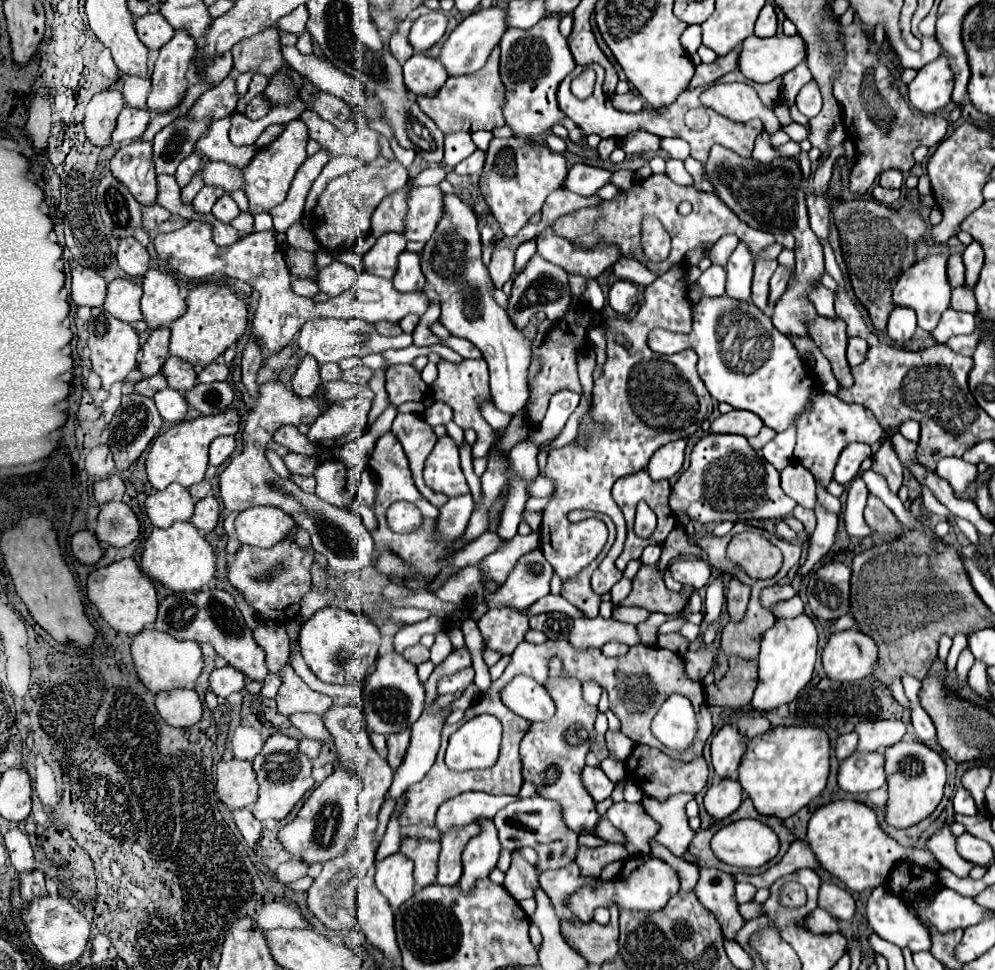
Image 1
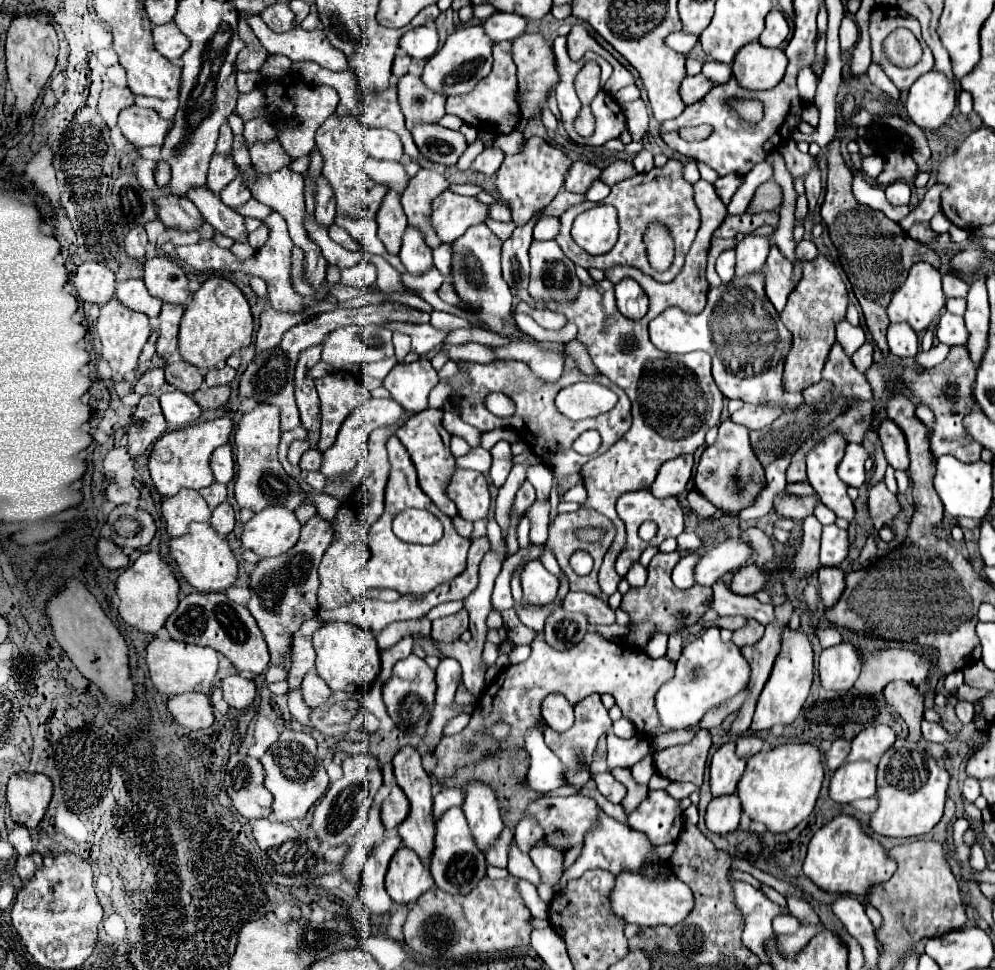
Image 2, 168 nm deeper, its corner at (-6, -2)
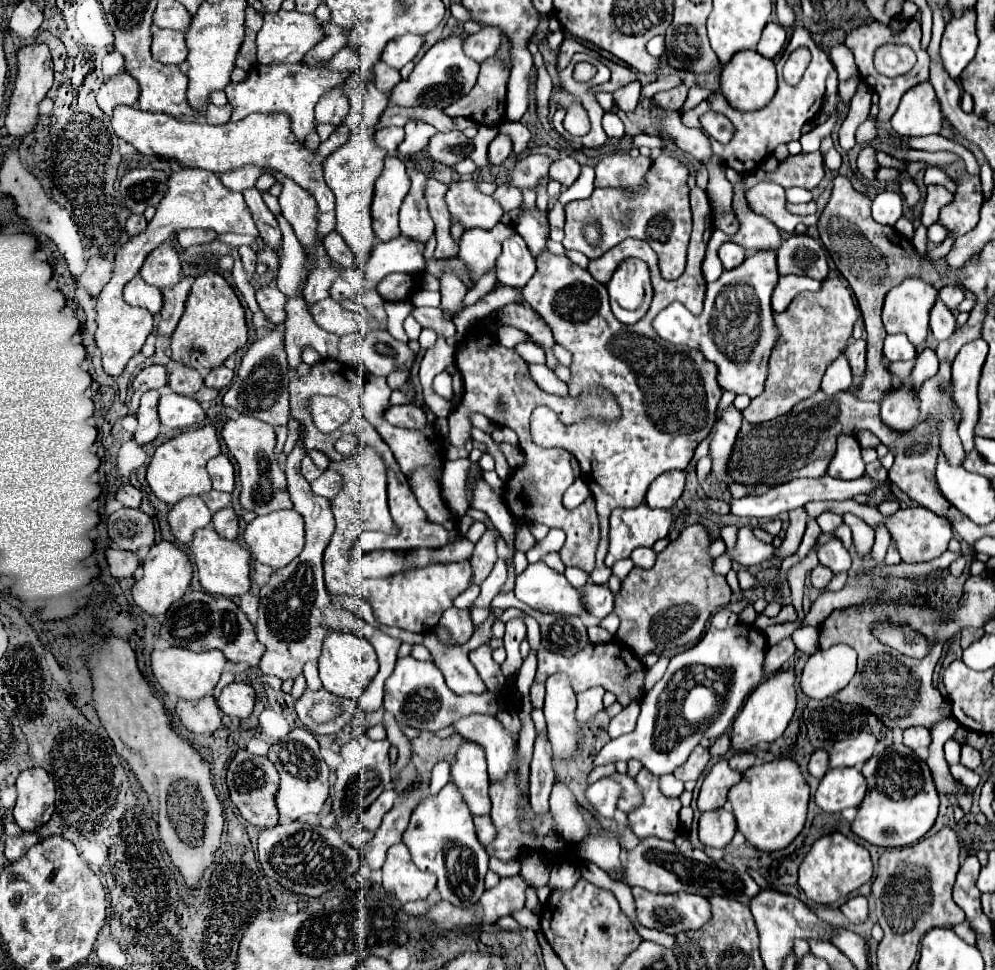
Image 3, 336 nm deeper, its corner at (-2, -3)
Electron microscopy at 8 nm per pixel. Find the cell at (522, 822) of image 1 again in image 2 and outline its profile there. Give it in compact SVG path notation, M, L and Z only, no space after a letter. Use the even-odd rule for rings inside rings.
M573 794L573 796L559 796L559 798L539 798L535 802L531 802L523 816L529 814L529 818L537 818L537 824L543 826L545 830L545 840L549 842L551 848L559 850L559 852L567 852L579 844L583 844L583 834L597 822L597 802L583 796L583 794Z

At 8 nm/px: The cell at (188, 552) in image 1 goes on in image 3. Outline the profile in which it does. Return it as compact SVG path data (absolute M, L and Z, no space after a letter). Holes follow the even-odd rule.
M203 527L195 533L195 539L191 543L191 553L193 553L193 563L197 567L201 587L209 595L241 597L249 593L251 589L251 553L245 547L241 547L237 541L227 541L213 527Z

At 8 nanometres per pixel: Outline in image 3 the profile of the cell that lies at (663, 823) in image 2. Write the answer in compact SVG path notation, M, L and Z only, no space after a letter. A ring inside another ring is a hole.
M645 767L639 771L635 781L643 789L643 805L627 815L629 827L639 839L653 835L657 839L673 841L679 835L679 827L681 827L679 799L665 797L659 789L659 777L655 777Z

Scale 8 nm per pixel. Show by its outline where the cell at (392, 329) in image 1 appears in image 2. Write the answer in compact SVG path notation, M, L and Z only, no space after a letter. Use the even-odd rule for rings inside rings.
M393 332L393 344L395 344L395 356L399 362L403 362L403 358L409 354L409 344L411 338L401 334L401 332Z

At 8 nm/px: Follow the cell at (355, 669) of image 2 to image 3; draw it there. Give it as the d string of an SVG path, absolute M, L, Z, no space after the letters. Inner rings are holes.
M331 633L327 635L323 643L323 653L319 657L319 677L323 681L323 687L337 695L337 697L347 697L353 701L359 701L363 691L369 687L373 677L377 675L379 665L377 665L377 655L373 651L373 645L367 643L365 639L351 635L351 633Z

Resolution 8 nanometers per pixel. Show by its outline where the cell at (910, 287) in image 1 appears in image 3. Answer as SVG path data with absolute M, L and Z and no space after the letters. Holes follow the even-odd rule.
M905 279L885 295L883 325L887 333L905 333L913 345L921 345L929 333L929 309L937 291L921 279Z

